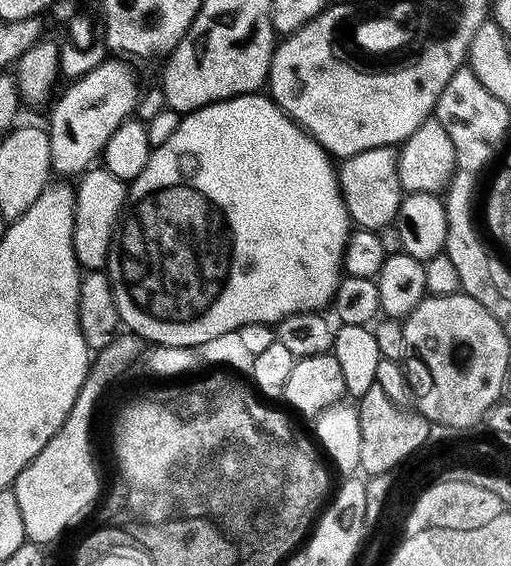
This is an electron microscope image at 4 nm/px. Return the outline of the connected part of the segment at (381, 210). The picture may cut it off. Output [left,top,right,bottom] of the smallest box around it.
[337,145,404,231]

